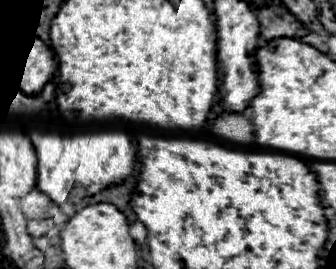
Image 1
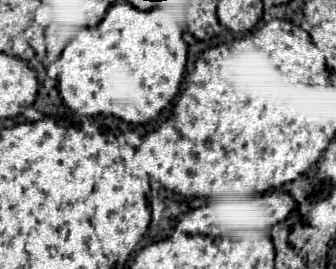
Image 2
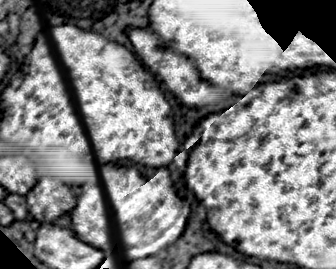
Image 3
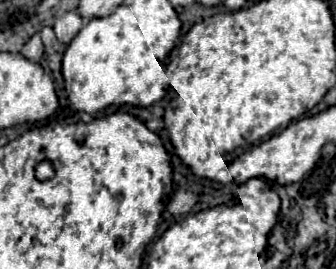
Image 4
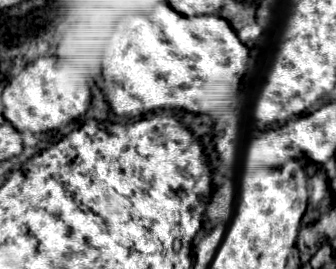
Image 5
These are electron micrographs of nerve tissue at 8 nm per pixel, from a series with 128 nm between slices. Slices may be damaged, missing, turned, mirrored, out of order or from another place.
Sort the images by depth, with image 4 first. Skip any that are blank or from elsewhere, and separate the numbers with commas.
4, 5, 1, 2, 3

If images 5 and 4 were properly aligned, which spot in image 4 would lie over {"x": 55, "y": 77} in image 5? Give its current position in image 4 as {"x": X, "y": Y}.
{"x": 19, "y": 70}

